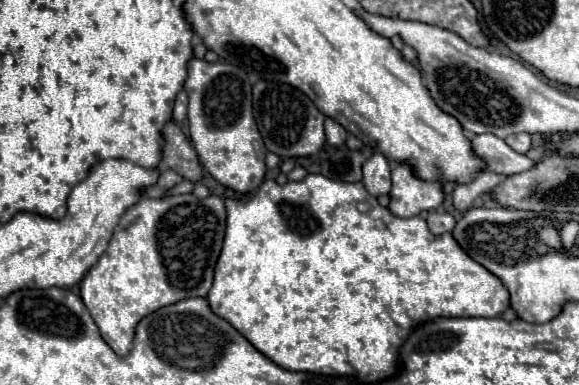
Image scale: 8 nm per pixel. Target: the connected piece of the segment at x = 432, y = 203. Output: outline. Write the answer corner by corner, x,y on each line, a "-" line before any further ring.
400,161
392,169
392,191
390,191
390,211
396,217
412,217
420,211
430,211
440,207
444,201
444,191
440,181
424,181
414,175
408,161

